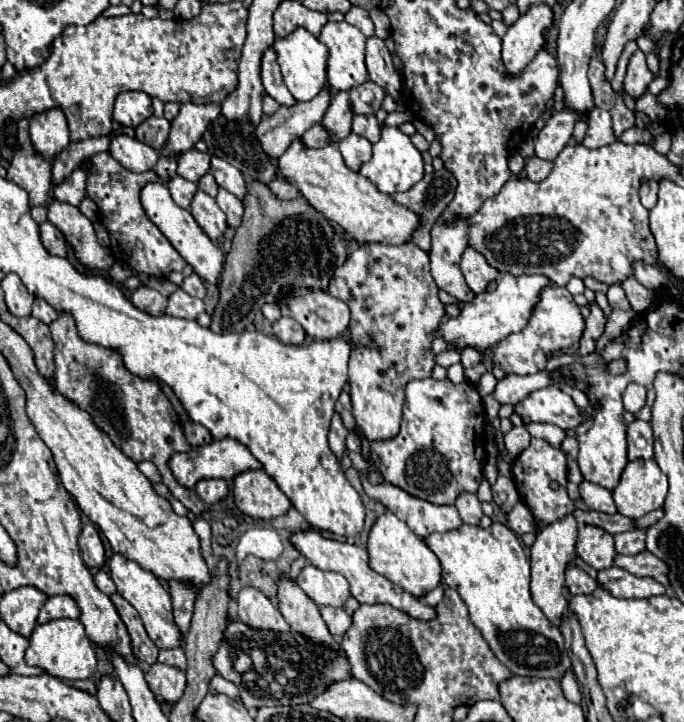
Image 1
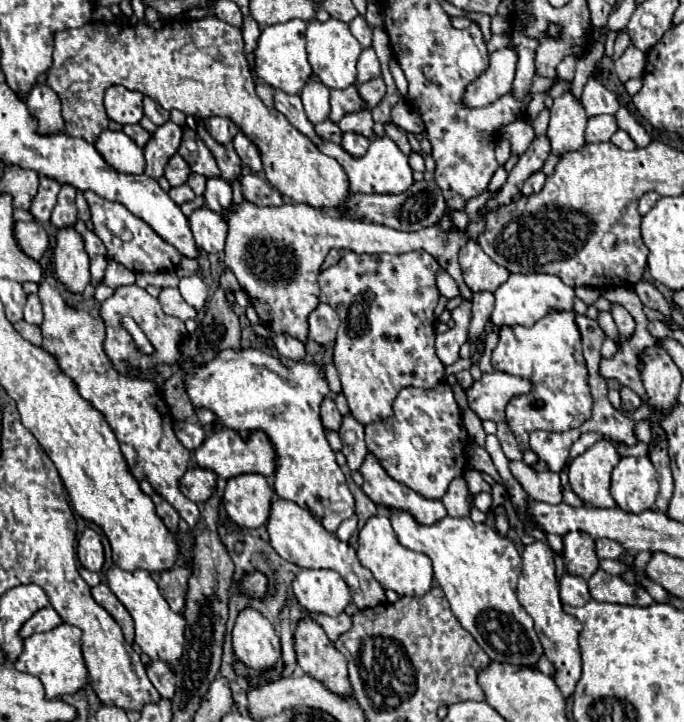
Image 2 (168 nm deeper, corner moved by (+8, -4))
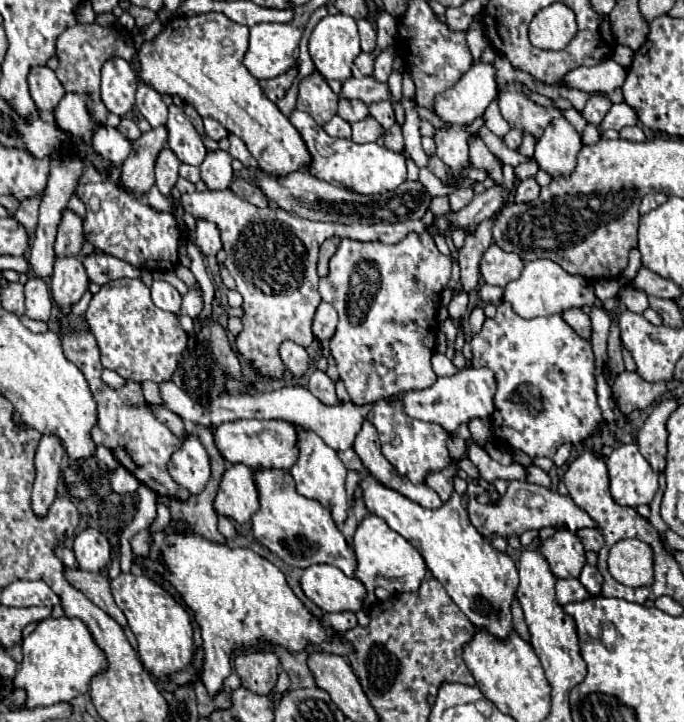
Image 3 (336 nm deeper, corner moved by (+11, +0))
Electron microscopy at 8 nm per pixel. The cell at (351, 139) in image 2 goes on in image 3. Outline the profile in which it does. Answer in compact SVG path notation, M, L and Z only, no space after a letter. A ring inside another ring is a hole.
M369 115L369 119L363 119L361 123L353 123L351 125L351 141L353 143L371 143L371 141L377 141L379 135L383 135L383 129L381 125Z

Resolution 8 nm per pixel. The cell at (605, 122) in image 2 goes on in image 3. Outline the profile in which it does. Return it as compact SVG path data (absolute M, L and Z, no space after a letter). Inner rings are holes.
M617 103L611 105L609 113L605 115L605 119L599 125L599 131L607 131L607 129L615 129L621 131L627 125L635 125L637 123L637 113L627 105L627 103Z

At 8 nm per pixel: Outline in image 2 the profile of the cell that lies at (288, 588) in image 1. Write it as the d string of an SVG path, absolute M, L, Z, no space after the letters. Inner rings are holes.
M312 617L298 621L294 641L298 665L308 675L320 679L320 683L324 683L324 687L328 687L336 695L352 695L346 657L334 647L324 629Z

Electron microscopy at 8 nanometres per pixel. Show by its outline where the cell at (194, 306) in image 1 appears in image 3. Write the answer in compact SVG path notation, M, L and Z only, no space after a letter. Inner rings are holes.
M153 281L151 299L163 311L169 311L169 313L175 313L175 315L179 315L179 311L181 311L181 295L167 281Z

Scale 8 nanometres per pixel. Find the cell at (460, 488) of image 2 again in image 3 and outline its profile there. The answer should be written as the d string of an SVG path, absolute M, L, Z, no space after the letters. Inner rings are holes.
M451 463L451 467L447 467L441 473L431 473L427 475L427 485L441 497L441 501L449 501L451 493L453 493L453 477L457 475L457 463Z

